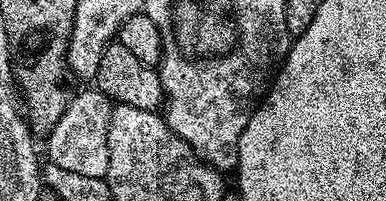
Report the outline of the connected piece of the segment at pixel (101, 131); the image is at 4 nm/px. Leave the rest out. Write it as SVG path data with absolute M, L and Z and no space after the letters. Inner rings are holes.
M91 91L80 92L77 96L75 93L69 99L66 110L47 133L47 159L62 166L62 170L71 170L73 174L82 174L86 178L104 178L110 159L107 149L107 128L110 126L114 104L103 92Z

